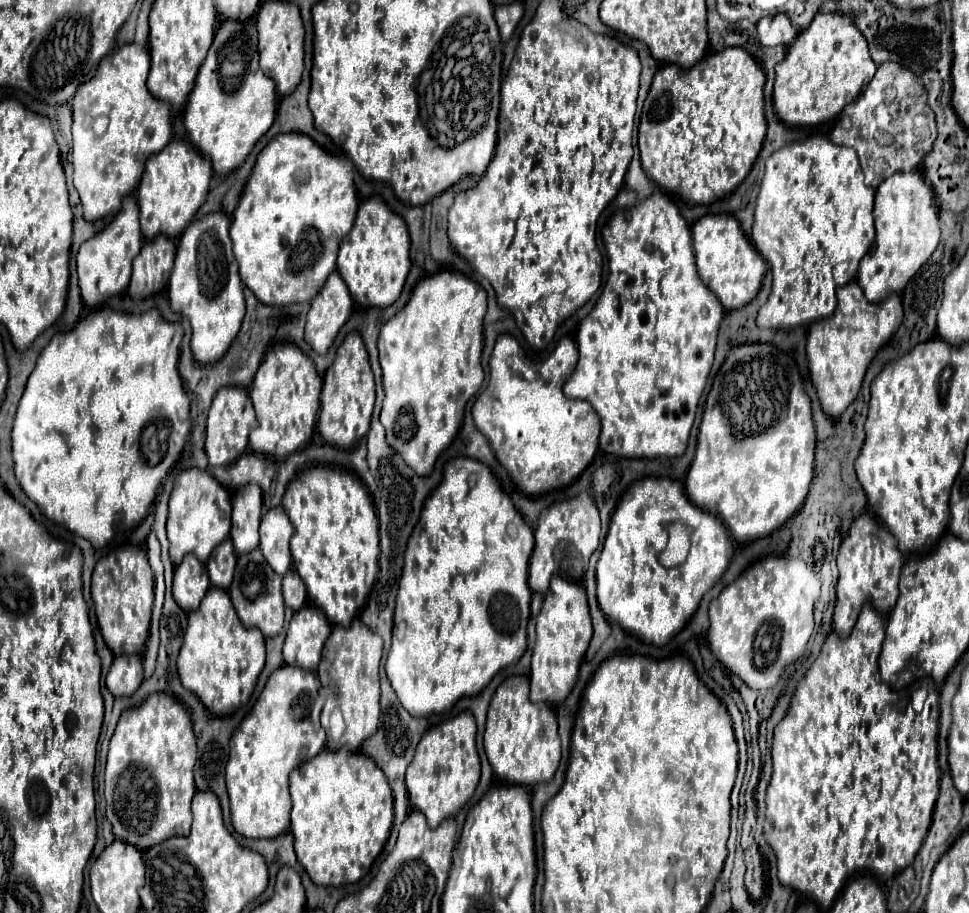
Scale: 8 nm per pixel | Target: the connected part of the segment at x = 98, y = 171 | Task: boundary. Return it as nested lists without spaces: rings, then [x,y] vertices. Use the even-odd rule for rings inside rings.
[[[136,43],[122,45],[100,61],[94,77],[88,79],[72,99],[74,185],[80,193],[82,215],[86,221],[118,213],[122,199],[140,183],[146,159],[156,151],[162,151],[170,141],[170,107],[150,95],[146,87],[148,71],[148,51]],[[98,115],[108,117],[108,127],[100,135],[94,133],[94,119]]]

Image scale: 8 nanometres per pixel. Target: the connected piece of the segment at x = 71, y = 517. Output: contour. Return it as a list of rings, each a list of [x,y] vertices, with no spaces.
[[[98,309],[98,311],[92,311],[90,315],[86,315],[72,331],[60,335],[58,345],[56,345],[56,337],[54,337],[54,341],[50,345],[46,345],[42,349],[42,353],[38,355],[38,363],[28,379],[26,391],[18,405],[14,429],[12,429],[16,479],[18,479],[20,487],[24,489],[24,493],[40,507],[40,511],[48,519],[68,527],[72,533],[76,533],[84,539],[88,539],[96,549],[110,543],[110,539],[114,537],[116,521],[130,523],[130,529],[138,527],[144,521],[144,517],[150,511],[150,505],[154,503],[154,499],[162,487],[164,477],[168,475],[168,471],[174,467],[174,463],[180,459],[180,455],[184,451],[184,445],[186,445],[190,429],[192,429],[192,423],[190,423],[190,403],[192,401],[190,401],[190,397],[184,389],[182,377],[178,373],[178,355],[180,355],[182,335],[184,335],[182,327],[178,323],[164,321],[162,315],[158,313],[158,309],[150,309],[140,315],[128,315],[128,313],[120,313],[114,309]]]

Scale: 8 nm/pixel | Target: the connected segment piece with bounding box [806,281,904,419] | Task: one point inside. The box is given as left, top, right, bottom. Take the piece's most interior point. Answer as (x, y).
(840, 348)

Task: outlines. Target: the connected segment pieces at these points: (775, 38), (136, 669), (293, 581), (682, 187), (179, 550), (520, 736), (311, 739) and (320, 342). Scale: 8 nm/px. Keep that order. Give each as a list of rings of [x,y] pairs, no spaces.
[[[778,13],[774,17],[762,17],[756,23],[756,29],[758,29],[760,43],[766,47],[774,47],[774,45],[788,47],[798,35],[798,29],[792,25],[788,15],[784,13]]]
[[[140,655],[116,657],[106,675],[106,687],[114,697],[130,697],[140,687],[142,681],[144,669]]]
[[[294,567],[282,577],[282,595],[284,595],[286,607],[290,607],[294,611],[298,611],[306,601],[304,581],[300,579],[300,575],[296,575]]]
[[[728,47],[728,49],[720,51],[720,53],[708,55],[700,63],[696,63],[696,67],[690,67],[690,69],[682,69],[682,67],[676,67],[676,65],[664,65],[664,67],[660,67],[658,73],[654,75],[650,93],[648,93],[646,101],[644,101],[644,109],[642,109],[642,117],[640,117],[640,127],[638,127],[640,163],[642,163],[644,173],[648,175],[648,179],[652,179],[656,185],[660,185],[662,189],[666,189],[668,193],[678,195],[688,205],[706,205],[706,203],[714,203],[714,201],[730,195],[744,181],[744,177],[750,173],[750,169],[752,169],[752,165],[754,165],[754,161],[756,161],[756,157],[758,157],[758,153],[762,149],[764,137],[766,137],[764,93],[762,93],[764,83],[766,83],[766,77],[764,77],[762,67],[742,47]]]
[[[192,467],[176,475],[174,491],[168,501],[168,543],[170,559],[174,565],[182,563],[186,553],[196,553],[196,557],[206,563],[212,549],[230,535],[230,493],[204,469]]]
[[[510,677],[494,693],[488,709],[484,749],[494,773],[510,783],[532,787],[554,777],[562,757],[556,715],[550,705],[530,701],[528,677]]]
[[[284,665],[276,669],[262,689],[254,709],[244,717],[230,743],[226,787],[230,795],[232,827],[252,839],[274,839],[290,827],[290,773],[306,759],[316,757],[326,745],[320,723],[322,701],[314,671]]]
[[[338,271],[330,273],[320,293],[312,299],[306,321],[306,343],[316,353],[326,353],[352,313],[352,297]]]

